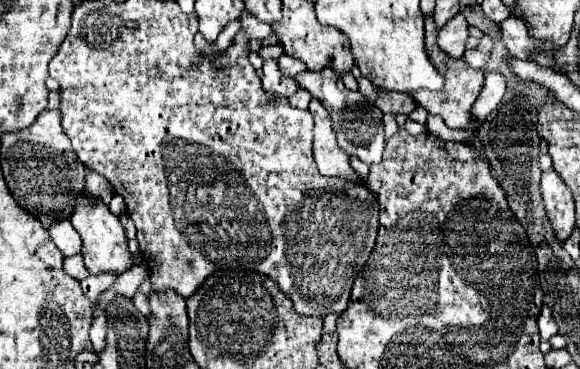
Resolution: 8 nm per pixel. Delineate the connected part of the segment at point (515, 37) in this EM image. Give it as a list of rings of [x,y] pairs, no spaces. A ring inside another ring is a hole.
[[[516,16],[506,18],[498,26],[502,32],[502,40],[506,42],[506,48],[510,50],[512,56],[516,56],[520,60],[528,60],[528,52],[538,52],[540,42],[528,36],[526,24],[522,20],[518,20]]]

